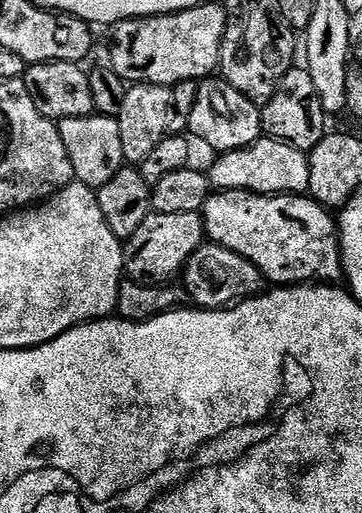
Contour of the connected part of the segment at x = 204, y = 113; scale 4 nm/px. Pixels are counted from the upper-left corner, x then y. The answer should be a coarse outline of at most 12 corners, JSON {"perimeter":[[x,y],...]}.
{"perimeter":[[220,76],[197,85],[188,130],[215,152],[262,137],[262,110]]}

